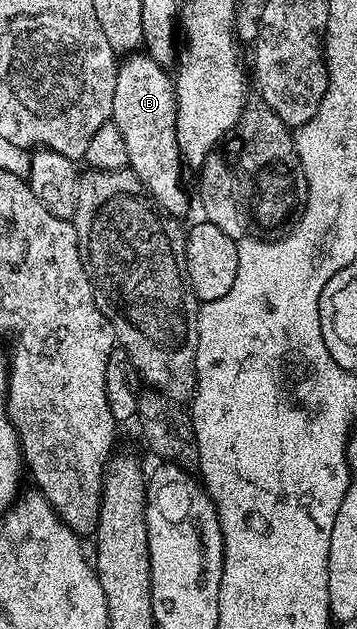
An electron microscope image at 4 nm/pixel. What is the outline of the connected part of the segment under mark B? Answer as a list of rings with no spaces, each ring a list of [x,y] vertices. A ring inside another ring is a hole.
[[[131,54],[119,64],[117,86],[113,90],[111,120],[125,134],[129,149],[128,165],[146,186],[156,204],[168,216],[183,218],[187,212],[187,192],[183,189],[185,161],[179,155],[175,85],[173,76],[164,65],[146,54]]]

